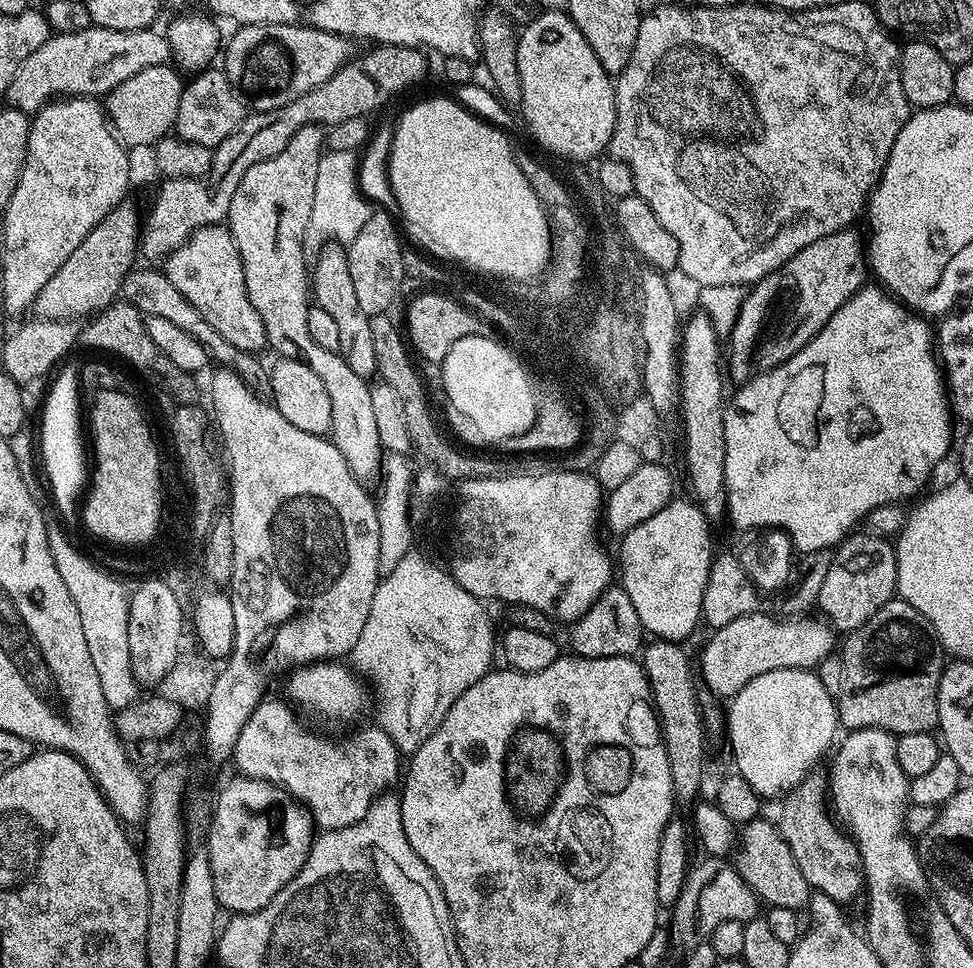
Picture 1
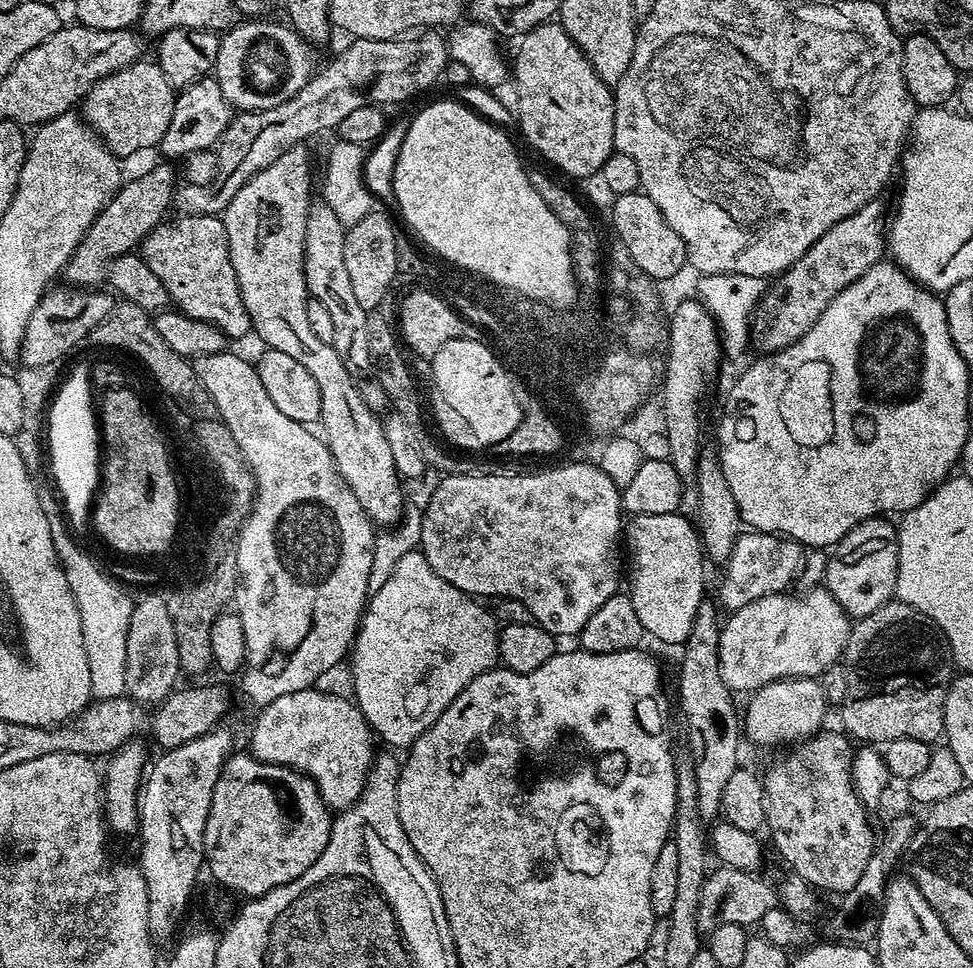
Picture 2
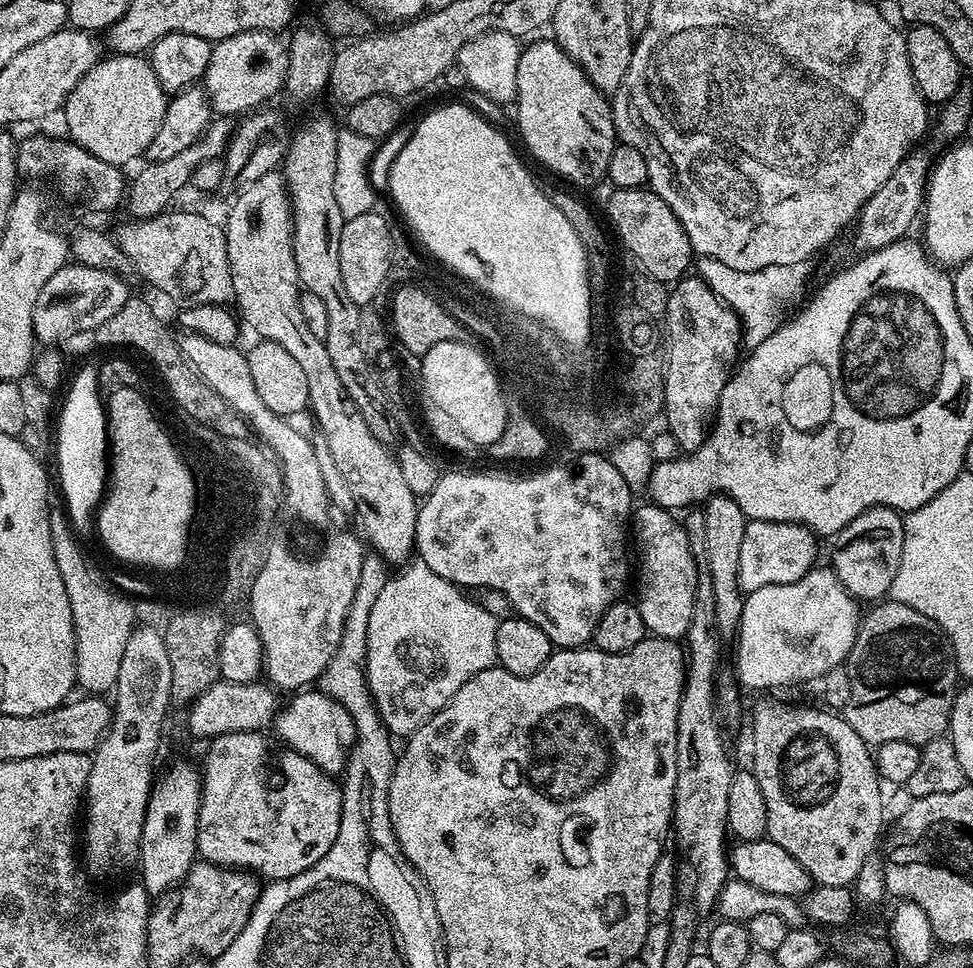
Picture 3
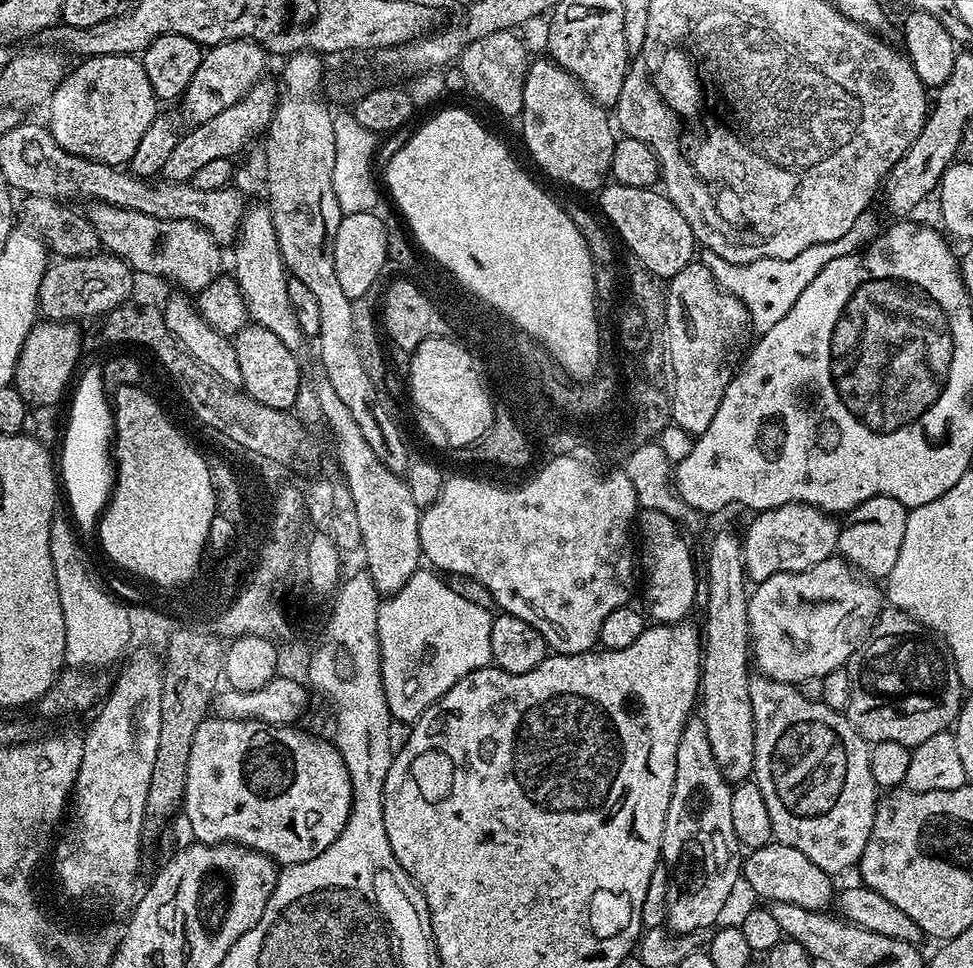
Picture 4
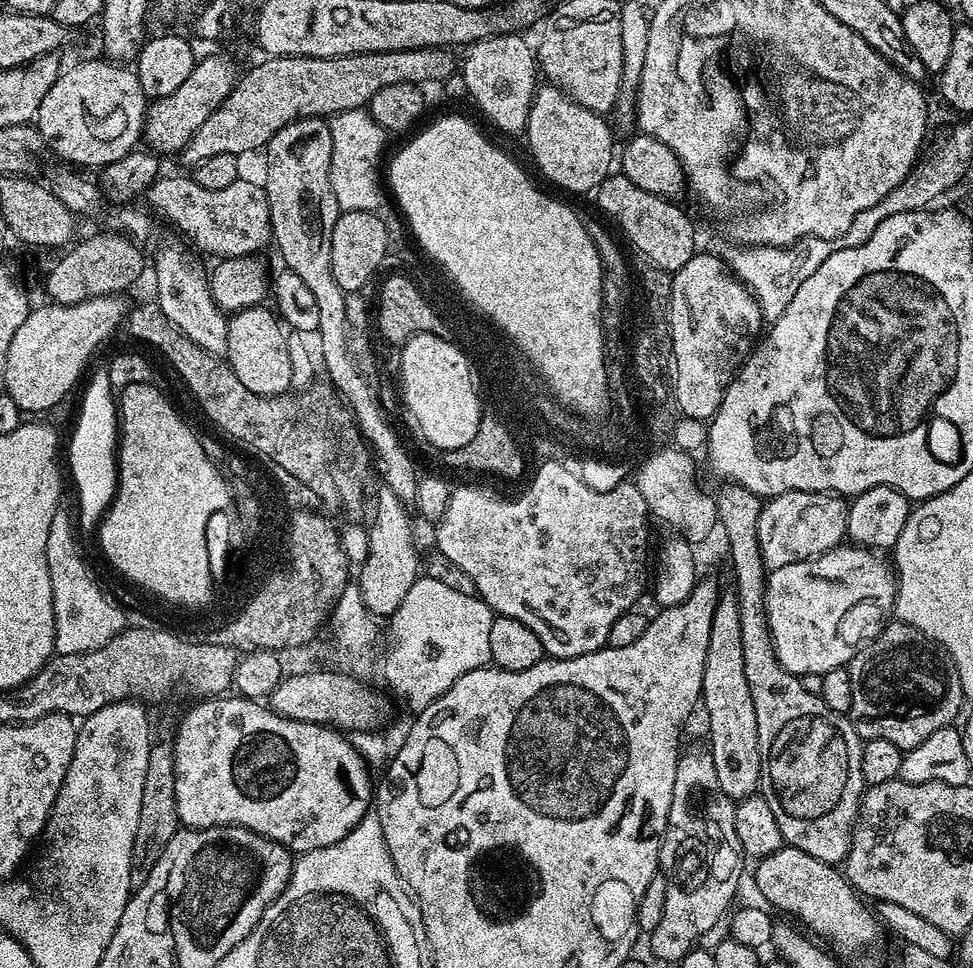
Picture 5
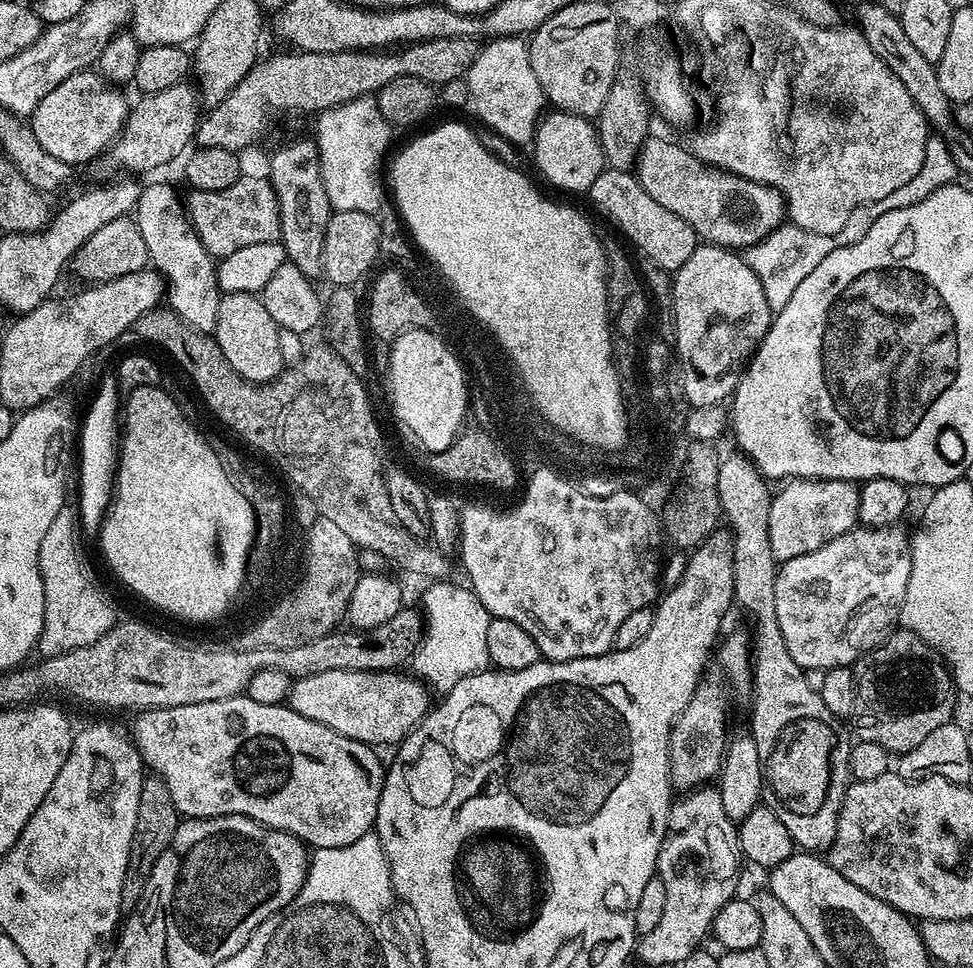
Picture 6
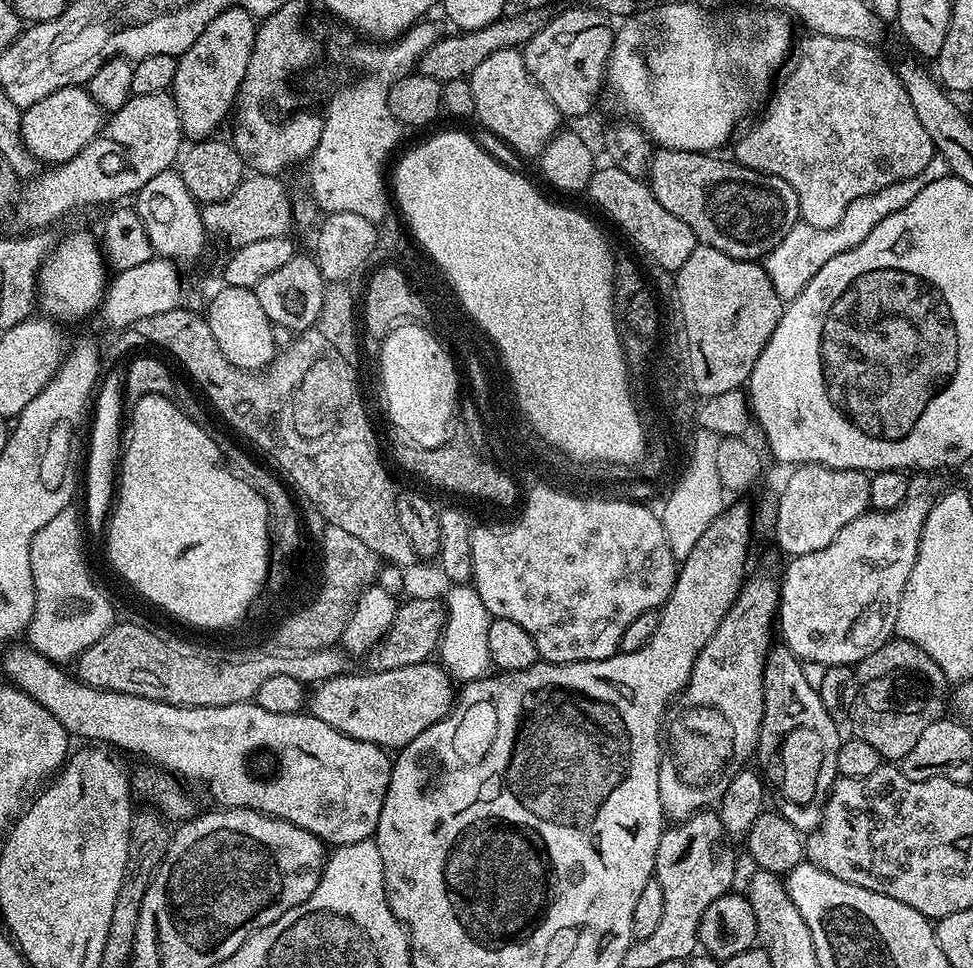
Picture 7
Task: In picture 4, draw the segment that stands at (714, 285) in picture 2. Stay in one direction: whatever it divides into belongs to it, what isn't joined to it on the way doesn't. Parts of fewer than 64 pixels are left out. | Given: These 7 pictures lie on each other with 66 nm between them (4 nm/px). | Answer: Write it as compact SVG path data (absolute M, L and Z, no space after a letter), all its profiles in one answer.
M868 209L854 218L853 225L846 230L846 234L842 234L841 238L835 239L834 242L808 246L794 258L759 259L758 262L736 264L720 258L714 251L703 249L699 253L698 260L707 266L720 288L726 289L728 293L743 302L751 314L753 331L764 335L766 330L770 330L789 313L794 302L798 300L798 295L802 294L824 266L829 265L835 258L850 256L861 251L875 240L879 235L880 225L878 226L874 212Z

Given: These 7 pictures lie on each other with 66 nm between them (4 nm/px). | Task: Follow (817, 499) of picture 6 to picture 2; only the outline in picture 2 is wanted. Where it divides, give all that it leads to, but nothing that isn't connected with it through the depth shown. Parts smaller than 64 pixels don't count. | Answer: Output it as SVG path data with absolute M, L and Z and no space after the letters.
M744 530L734 542L734 550L730 558L723 565L724 577L720 580L720 598L718 604L721 609L728 608L729 613L736 612L742 606L750 606L763 596L775 592L784 592L797 579L802 567L802 545L797 540L781 538L770 532Z

